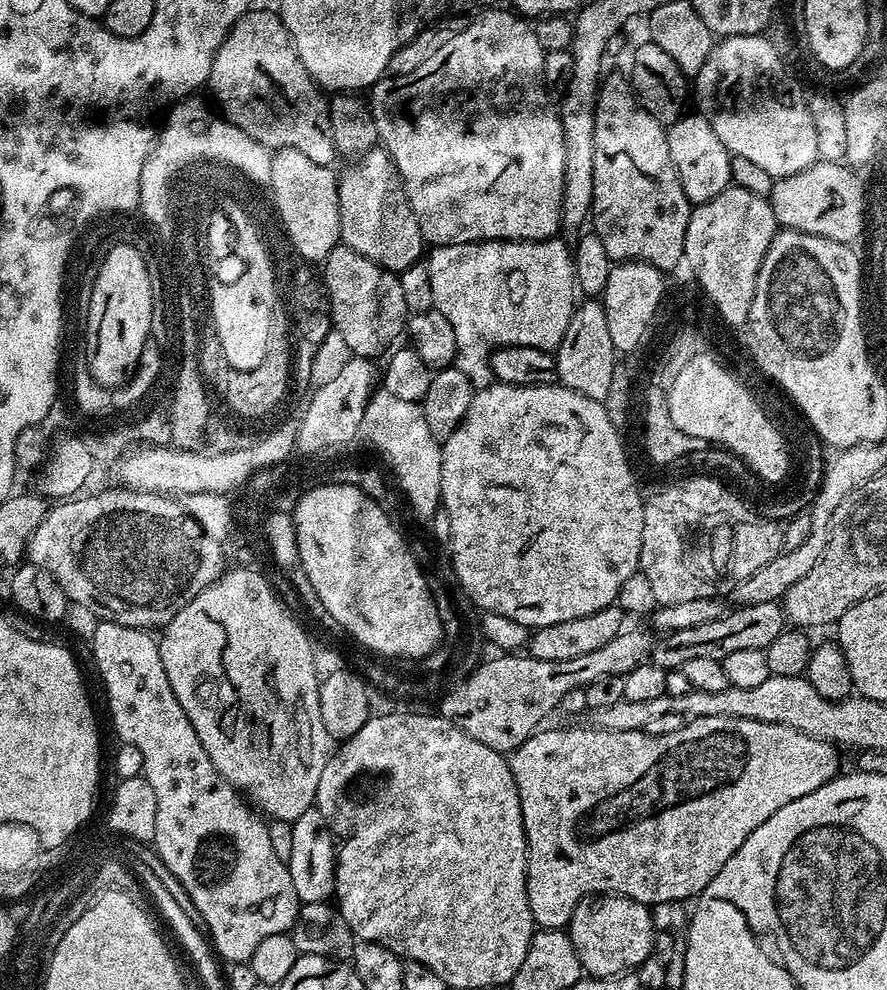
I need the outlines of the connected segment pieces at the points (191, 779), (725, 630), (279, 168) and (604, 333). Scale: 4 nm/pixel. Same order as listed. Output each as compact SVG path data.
M100 620L90 645L96 668L100 671L100 680L104 683L104 692L108 695L108 712L112 715L112 724L123 743L133 744L142 750L142 774L154 789L154 798L158 798L154 847L161 862L192 899L196 907L195 915L200 920L204 919L202 924L210 937L215 955L221 961L251 961L258 942L270 938L270 934L292 932L301 907L298 894L294 894L294 882L290 878L286 861L278 858L270 846L268 824L249 807L241 793L224 781L214 762L210 762L210 754L202 750L202 742L198 742L198 734L194 734L190 718L186 718L182 706L178 706L178 698L174 698L174 690L170 690L170 678L166 678L166 670L162 670L157 637L142 628Z
M777 601L758 602L733 607L714 622L705 622L703 626L690 626L690 630L678 630L661 635L653 643L651 663L665 670L680 670L686 662L694 658L714 658L724 660L726 654L737 650L758 650L770 646L778 634L786 631L786 617L783 607Z
M278 148L270 162L270 200L278 217L279 227L289 238L294 251L309 262L322 262L341 243L338 214L337 173L326 164L313 162L293 148Z
M599 299L584 300L577 303L572 312L570 326L566 326L566 334L562 334L562 342L554 349L556 357L556 378L565 388L574 390L578 394L586 394L586 398L604 402L610 391L610 384L617 379L616 359L618 353L614 341L610 339L610 329L606 326L606 310Z

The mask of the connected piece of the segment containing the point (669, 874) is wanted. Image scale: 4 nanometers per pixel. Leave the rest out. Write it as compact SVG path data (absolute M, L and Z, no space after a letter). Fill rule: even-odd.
M698 718L689 719L680 730L672 734L651 736L646 731L639 732L605 732L602 728L548 728L533 732L532 737L516 751L511 753L510 763L514 782L518 786L518 798L522 806L522 822L526 830L528 843L528 877L526 890L530 902L530 914L540 928L567 929L570 918L574 914L574 906L585 896L611 894L613 896L629 896L640 904L653 905L658 902L691 901L700 895L706 886L730 862L730 854L770 818L770 814L778 814L782 806L794 802L798 798L806 798L806 794L814 794L818 786L830 782L841 775L841 749L825 740L815 740L812 736L802 734L790 726L782 726L774 722L758 722L750 718Z

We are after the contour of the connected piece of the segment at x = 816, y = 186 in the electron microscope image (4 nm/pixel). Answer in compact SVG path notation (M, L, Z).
M817 162L804 172L779 177L772 185L770 197L777 225L818 234L847 245L856 242L852 240L858 239L860 231L866 228L866 203L864 188L851 171L855 172L843 163Z

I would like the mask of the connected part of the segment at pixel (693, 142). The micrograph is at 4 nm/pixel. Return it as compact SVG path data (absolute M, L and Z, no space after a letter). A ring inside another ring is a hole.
M703 114L695 115L682 115L666 128L666 150L670 150L670 162L674 162L678 182L682 182L682 190L693 206L710 202L710 198L718 198L722 190L729 188L733 158L726 146L722 146L718 134L714 134L714 126L710 126L707 118Z

